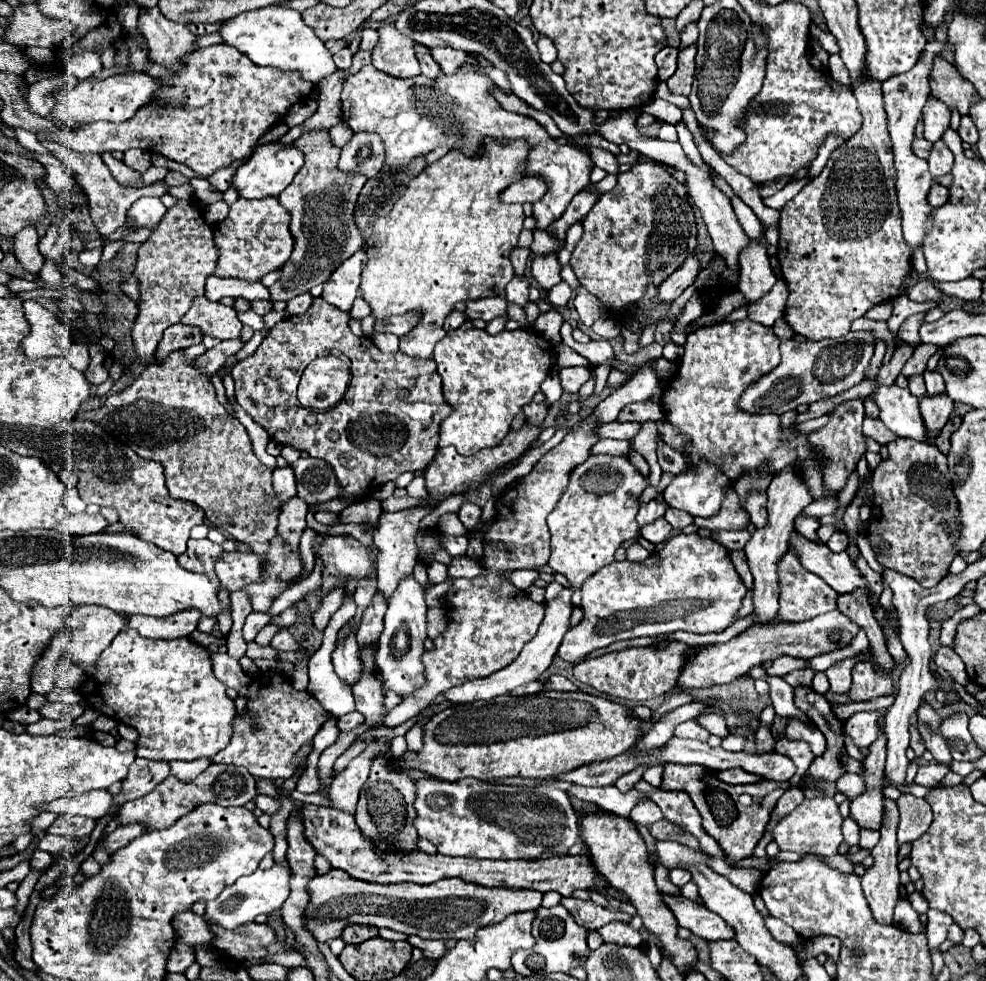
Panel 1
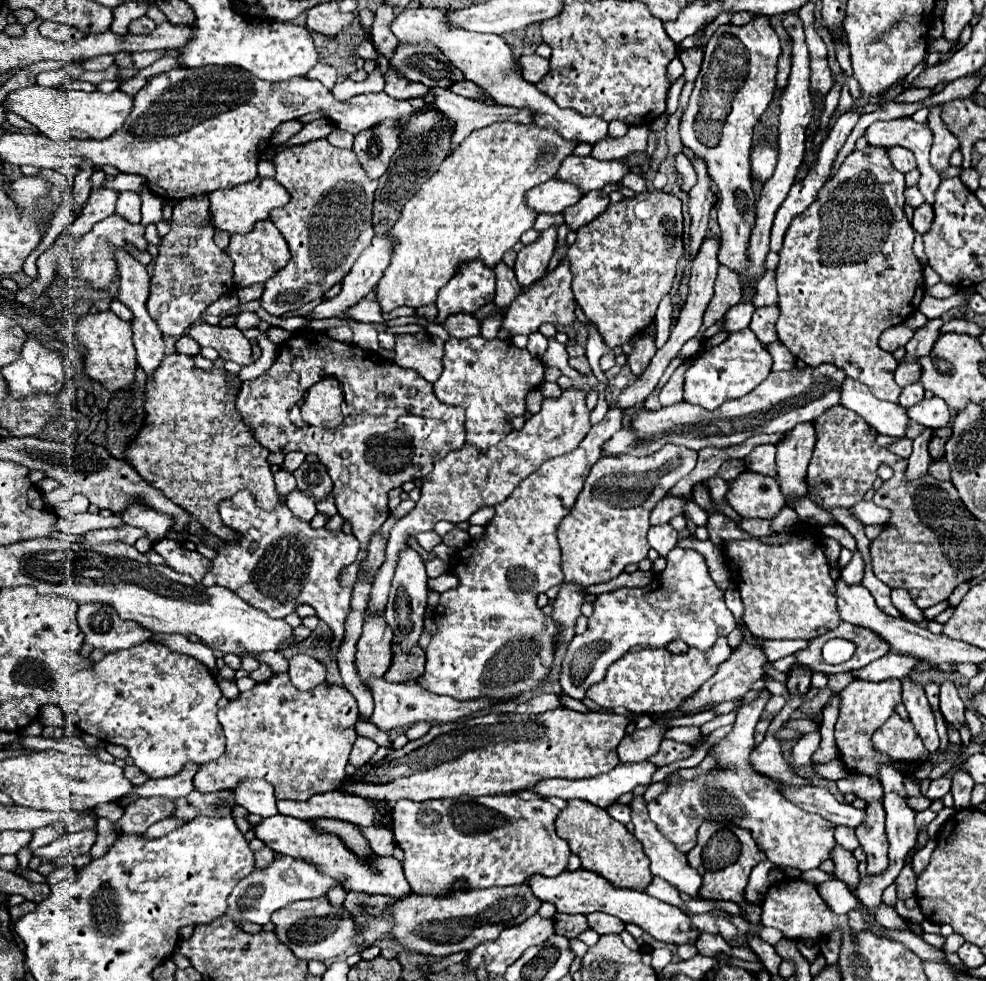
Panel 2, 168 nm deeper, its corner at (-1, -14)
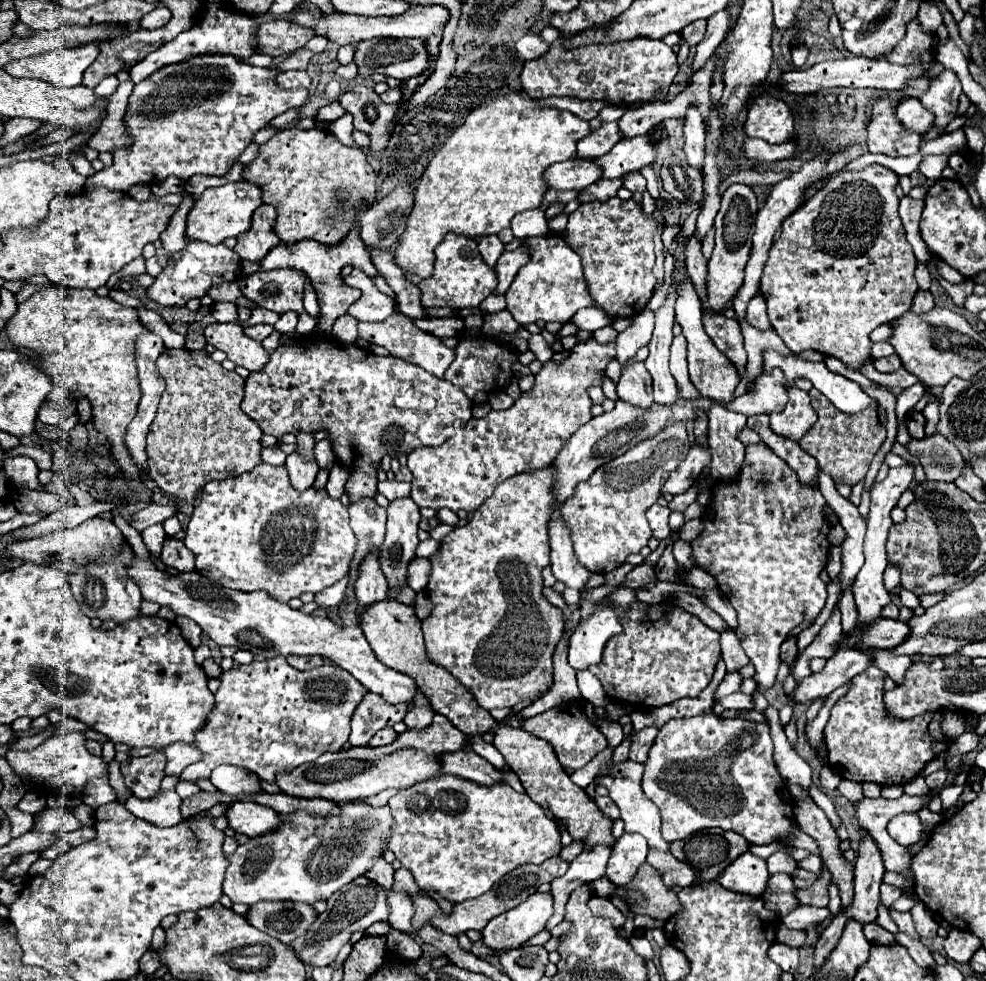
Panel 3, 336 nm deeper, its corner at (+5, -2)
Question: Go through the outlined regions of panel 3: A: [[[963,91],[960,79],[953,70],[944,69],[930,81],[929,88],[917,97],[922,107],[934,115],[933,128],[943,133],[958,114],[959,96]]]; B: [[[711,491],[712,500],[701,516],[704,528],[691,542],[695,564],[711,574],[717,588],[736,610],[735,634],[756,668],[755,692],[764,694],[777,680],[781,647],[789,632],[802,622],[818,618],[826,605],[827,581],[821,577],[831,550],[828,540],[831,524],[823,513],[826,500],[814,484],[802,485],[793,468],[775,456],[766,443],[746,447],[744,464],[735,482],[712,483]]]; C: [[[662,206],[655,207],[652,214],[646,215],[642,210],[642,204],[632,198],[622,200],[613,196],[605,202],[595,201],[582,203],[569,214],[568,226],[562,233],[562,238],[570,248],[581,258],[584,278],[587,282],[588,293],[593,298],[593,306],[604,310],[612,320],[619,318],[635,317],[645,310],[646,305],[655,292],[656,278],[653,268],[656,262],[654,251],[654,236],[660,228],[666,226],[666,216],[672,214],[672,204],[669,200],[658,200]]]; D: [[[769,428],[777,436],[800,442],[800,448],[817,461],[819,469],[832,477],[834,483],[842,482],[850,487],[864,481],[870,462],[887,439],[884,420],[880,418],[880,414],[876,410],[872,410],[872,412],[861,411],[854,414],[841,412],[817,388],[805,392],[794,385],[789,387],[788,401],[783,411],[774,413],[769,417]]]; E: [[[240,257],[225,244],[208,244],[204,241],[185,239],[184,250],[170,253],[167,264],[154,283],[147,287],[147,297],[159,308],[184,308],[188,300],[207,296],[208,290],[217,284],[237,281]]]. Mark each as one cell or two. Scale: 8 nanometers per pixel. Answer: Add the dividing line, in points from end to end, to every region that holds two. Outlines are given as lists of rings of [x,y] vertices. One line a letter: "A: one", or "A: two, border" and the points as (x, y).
A: one
B: one
C: one
D: two, border (808, 392), (807, 394), (811, 407), (815, 412), (816, 420), (800, 441)
E: one

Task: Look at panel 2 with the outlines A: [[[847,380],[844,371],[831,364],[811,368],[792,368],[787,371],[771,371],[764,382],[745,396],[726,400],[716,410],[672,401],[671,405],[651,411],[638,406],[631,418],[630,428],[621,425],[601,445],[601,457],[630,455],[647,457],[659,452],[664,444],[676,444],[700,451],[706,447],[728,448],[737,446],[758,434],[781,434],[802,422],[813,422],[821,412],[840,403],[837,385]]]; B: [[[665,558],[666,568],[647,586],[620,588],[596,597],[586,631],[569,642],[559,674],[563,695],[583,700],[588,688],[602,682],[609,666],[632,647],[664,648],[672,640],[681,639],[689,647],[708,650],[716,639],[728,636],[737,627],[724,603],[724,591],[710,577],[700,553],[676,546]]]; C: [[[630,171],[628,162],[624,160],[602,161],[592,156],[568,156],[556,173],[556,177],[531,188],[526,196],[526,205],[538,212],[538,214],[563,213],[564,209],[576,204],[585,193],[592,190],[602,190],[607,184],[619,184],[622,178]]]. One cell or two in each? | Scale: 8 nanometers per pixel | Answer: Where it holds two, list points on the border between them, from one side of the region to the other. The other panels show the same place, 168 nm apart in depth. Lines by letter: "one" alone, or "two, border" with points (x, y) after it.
A: one
B: one
C: two, border (555, 177), (564, 181), (571, 181), (585, 192)

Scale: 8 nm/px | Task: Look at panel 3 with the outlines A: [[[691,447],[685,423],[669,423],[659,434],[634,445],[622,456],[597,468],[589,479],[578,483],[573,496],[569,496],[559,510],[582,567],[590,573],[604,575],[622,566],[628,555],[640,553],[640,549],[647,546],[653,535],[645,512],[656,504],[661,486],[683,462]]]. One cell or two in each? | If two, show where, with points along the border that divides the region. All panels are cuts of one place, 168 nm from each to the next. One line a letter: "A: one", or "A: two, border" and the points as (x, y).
A: one

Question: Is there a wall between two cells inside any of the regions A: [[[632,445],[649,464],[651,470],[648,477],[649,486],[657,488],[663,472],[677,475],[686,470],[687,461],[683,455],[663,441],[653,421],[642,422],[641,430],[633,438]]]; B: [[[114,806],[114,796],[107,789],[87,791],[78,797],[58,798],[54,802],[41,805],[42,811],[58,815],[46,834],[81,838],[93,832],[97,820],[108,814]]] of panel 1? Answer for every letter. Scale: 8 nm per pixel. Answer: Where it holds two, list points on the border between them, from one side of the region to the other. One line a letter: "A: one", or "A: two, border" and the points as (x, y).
A: two, border (658, 433), (656, 435), (655, 452), (658, 464), (664, 471)
B: two, border (58, 815), (85, 815), (96, 820)

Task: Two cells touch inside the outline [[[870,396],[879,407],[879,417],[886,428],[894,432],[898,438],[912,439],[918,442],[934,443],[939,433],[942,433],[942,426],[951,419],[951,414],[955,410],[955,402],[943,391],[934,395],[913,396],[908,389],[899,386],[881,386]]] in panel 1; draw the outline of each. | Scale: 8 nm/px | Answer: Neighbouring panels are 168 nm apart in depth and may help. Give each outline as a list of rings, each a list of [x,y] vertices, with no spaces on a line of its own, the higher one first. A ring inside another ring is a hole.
[[[881,386],[870,396],[879,407],[879,417],[886,428],[898,438],[934,443],[942,427],[931,430],[926,426],[920,409],[920,398],[899,386]]]
[[[943,391],[920,398],[920,409],[926,426],[931,430],[944,426],[951,419],[955,402]]]

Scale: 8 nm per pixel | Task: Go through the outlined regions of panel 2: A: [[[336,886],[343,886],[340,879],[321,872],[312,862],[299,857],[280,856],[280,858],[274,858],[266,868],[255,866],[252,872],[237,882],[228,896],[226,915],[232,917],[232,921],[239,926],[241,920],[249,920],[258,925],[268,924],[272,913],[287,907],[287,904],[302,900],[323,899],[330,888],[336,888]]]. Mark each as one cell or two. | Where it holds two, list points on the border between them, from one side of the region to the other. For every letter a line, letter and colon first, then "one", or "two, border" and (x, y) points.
A: one

